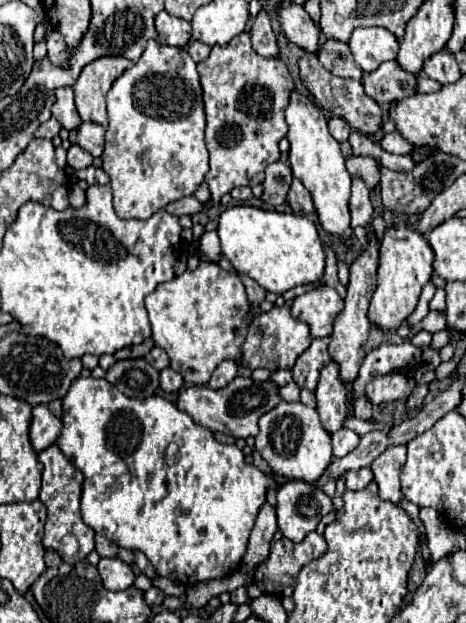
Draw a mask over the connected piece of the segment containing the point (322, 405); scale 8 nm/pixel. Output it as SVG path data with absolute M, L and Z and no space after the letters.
M329 362L321 370L321 378L319 378L319 384L317 384L317 390L315 390L315 398L317 398L315 410L321 418L323 428L327 430L327 434L335 434L347 418L347 406L345 406L347 388L339 380L339 366L335 362Z

